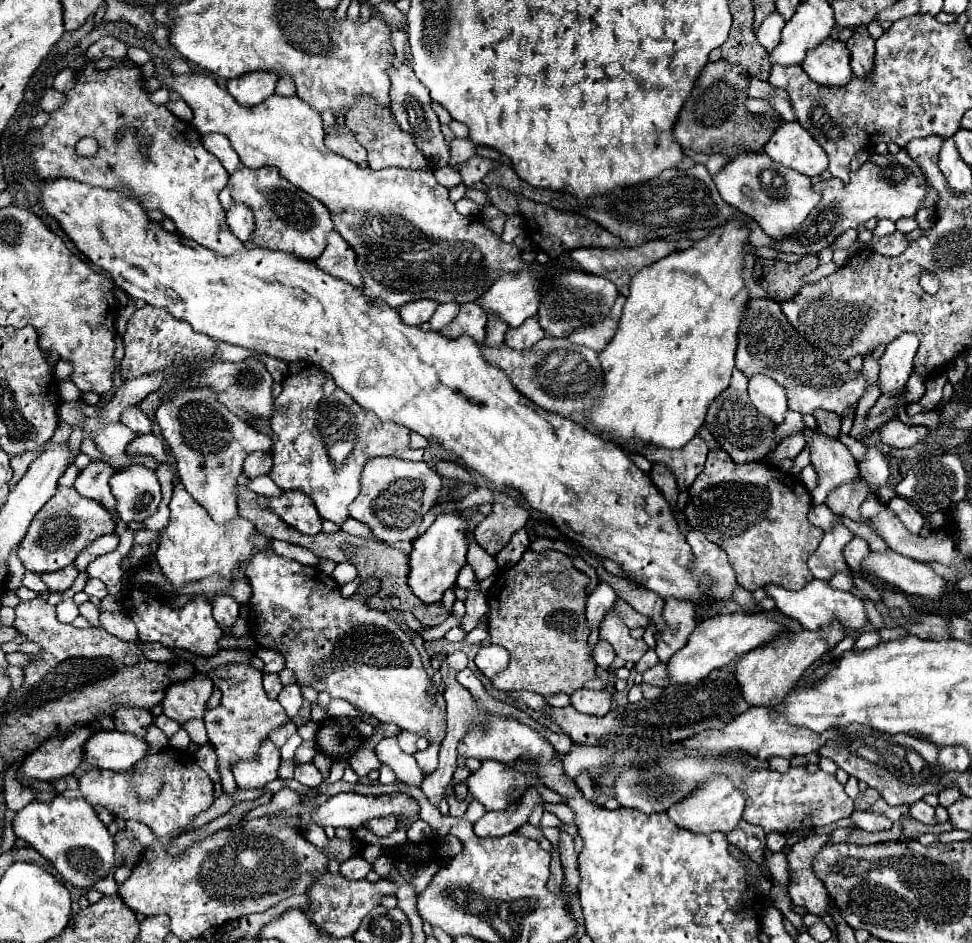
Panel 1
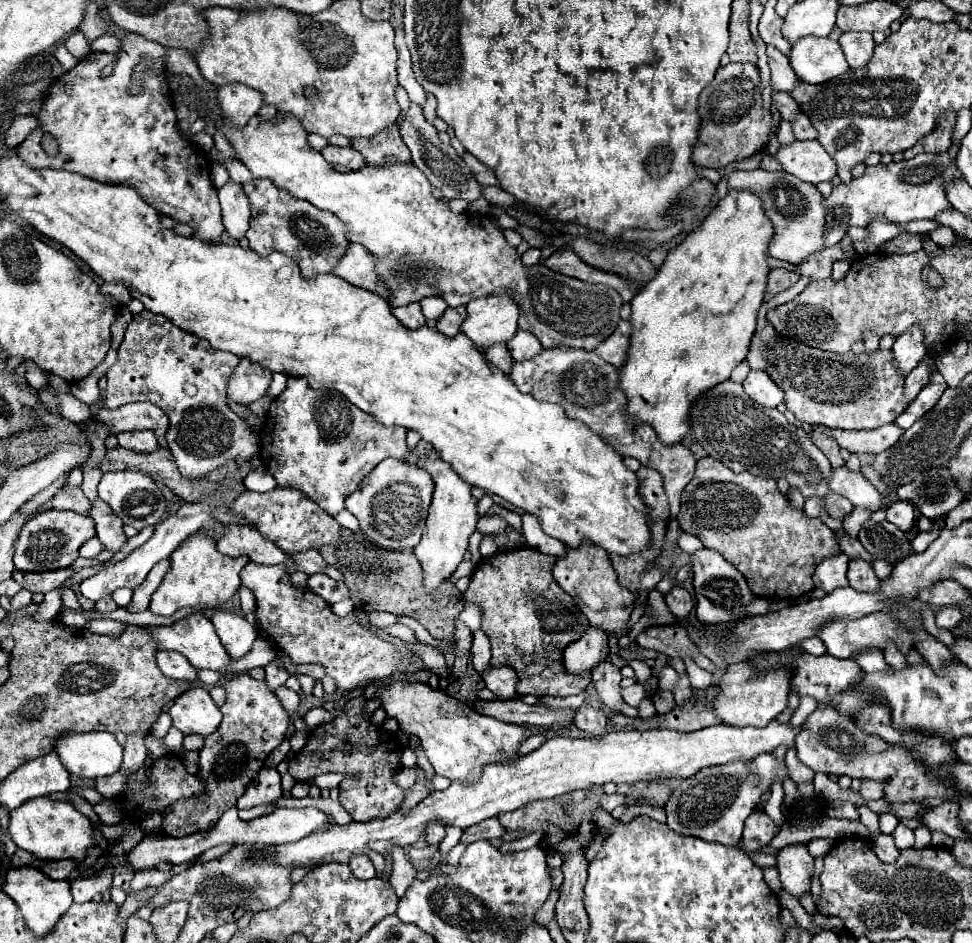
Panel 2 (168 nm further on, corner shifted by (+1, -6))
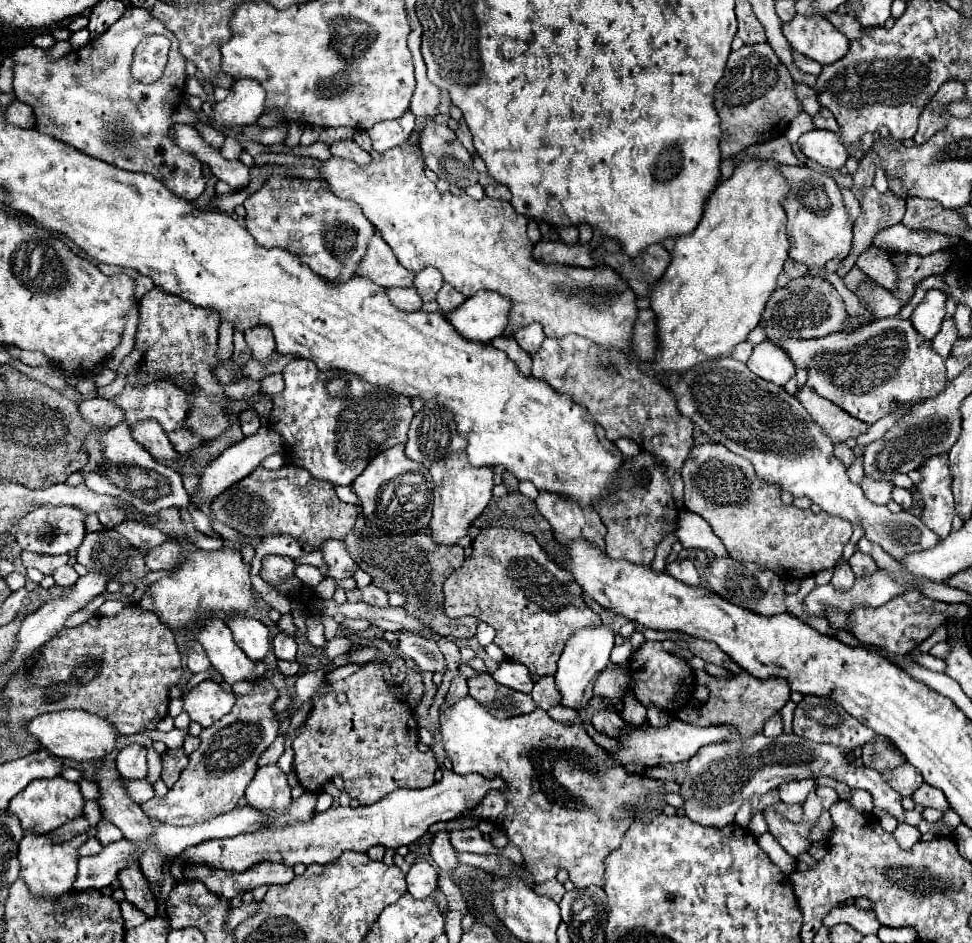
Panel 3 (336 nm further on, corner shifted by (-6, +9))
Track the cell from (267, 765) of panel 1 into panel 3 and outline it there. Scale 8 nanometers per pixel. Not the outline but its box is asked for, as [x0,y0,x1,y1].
[245,763,291,813]

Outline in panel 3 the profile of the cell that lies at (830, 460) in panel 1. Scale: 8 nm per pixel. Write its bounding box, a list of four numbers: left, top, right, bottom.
[861,475,893,505]

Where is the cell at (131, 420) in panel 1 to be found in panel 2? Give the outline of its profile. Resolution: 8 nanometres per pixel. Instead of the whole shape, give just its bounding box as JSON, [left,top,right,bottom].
[117,430,160,452]

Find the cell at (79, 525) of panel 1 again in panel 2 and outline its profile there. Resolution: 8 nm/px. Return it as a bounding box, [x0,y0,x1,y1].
[14,510,96,572]

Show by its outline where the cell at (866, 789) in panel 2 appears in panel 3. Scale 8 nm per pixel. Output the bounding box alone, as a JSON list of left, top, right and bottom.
[861,735,905,773]

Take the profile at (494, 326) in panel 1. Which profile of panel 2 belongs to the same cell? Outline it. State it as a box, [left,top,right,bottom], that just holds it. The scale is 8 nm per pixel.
[484,344,512,374]

